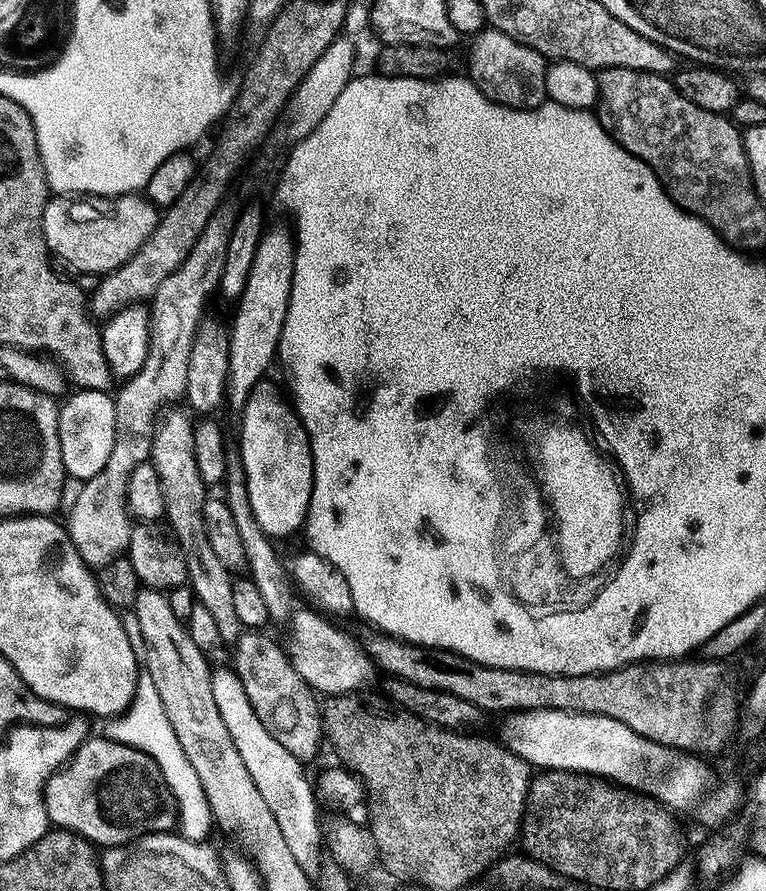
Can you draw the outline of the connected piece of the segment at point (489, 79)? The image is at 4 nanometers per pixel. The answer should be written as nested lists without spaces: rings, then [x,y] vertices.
[[[491,26],[485,27],[482,32],[477,32],[471,44],[472,53],[468,56],[469,73],[467,72],[467,75],[470,77],[471,83],[475,84],[477,92],[481,92],[484,97],[493,100],[496,104],[505,104],[507,108],[536,108],[545,103],[544,70],[546,61],[542,54],[538,54],[530,46],[510,38],[510,34],[500,32]]]

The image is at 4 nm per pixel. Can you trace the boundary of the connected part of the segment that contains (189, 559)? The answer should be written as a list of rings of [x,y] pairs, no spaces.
[[[176,410],[165,411],[159,417],[156,433],[152,436],[150,462],[162,482],[166,524],[172,527],[173,535],[171,534],[171,537],[174,539],[174,544],[178,549],[179,555],[183,557],[185,562],[187,583],[190,587],[192,586],[192,592],[196,595],[194,597],[195,603],[206,606],[206,610],[213,616],[214,622],[218,625],[218,631],[222,634],[224,643],[232,646],[235,645],[236,639],[240,637],[242,631],[238,622],[238,613],[234,610],[234,602],[232,601],[234,595],[234,590],[232,589],[234,576],[226,566],[222,566],[222,562],[218,559],[218,554],[214,554],[214,546],[210,546],[210,538],[206,534],[206,522],[204,521],[204,502],[206,499],[206,493],[204,492],[206,492],[206,485],[198,472],[197,459],[194,458],[193,421],[188,421],[189,413],[187,411],[184,411],[185,413],[172,411]]]

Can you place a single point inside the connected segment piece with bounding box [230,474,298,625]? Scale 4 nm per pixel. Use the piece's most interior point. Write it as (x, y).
(263, 565)

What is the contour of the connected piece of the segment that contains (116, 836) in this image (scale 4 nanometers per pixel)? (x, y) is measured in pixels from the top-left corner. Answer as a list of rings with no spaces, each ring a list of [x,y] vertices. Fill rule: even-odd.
[[[93,735],[81,744],[78,751],[48,781],[44,787],[44,806],[49,825],[77,832],[96,846],[129,844],[141,836],[168,834],[177,827],[176,800],[166,786],[159,766],[147,754],[108,739],[107,735]]]

